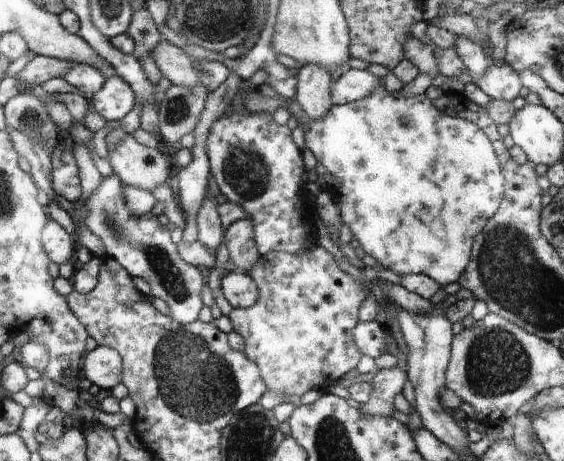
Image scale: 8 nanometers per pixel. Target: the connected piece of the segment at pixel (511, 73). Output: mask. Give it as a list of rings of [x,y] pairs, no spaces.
[[[507,63],[505,66],[495,64],[489,66],[487,72],[483,74],[483,78],[474,84],[491,99],[506,101],[515,100],[522,87],[517,71]]]

